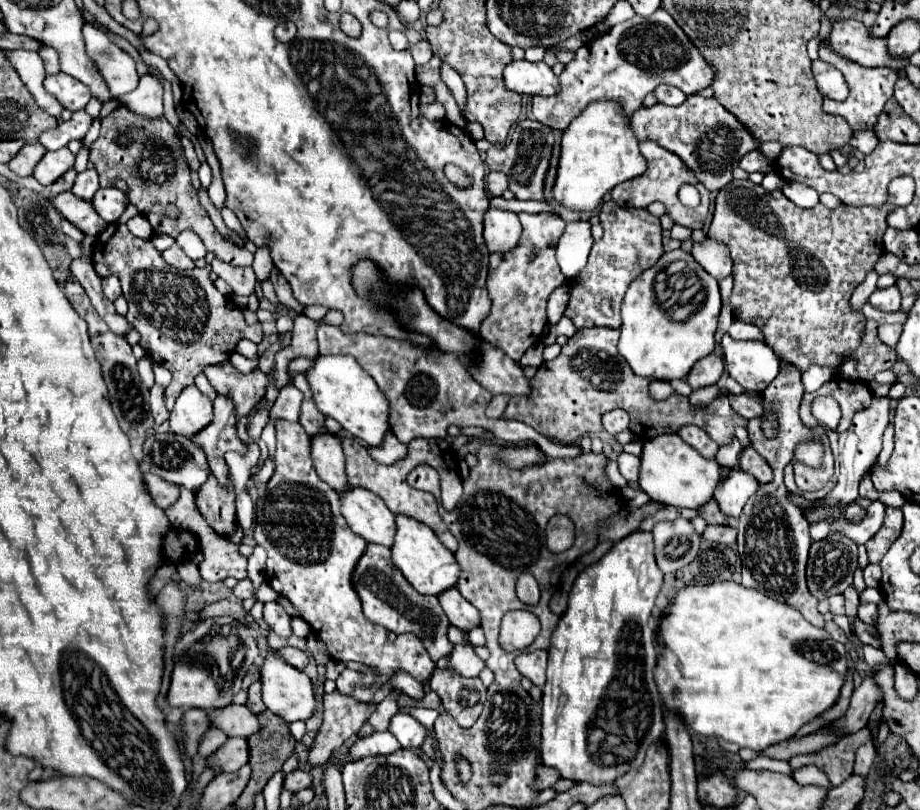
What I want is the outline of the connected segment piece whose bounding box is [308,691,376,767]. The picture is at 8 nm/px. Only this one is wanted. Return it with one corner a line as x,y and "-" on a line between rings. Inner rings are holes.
340,691
324,693
324,721
308,751
310,767
324,765
336,747
360,731
374,709
376,703
360,703

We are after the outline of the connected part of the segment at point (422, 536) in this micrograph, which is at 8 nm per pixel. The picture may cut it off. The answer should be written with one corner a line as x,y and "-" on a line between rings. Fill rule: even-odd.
396,515
396,537
390,547
392,563
402,571
408,583
422,595
440,595
448,587
456,585
458,579
458,563
454,553
448,551
434,531
422,521
416,521
408,515

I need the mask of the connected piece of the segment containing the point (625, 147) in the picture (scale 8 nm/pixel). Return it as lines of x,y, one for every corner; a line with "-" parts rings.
590,103
590,107
562,133
560,161
552,197
570,211
592,213
608,191
612,191
622,181
642,175
644,169
646,163
638,151
638,139
630,131
618,103

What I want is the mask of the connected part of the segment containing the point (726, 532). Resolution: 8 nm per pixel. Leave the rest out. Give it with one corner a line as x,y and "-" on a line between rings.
708,525
704,529
702,537
708,541
714,541
714,543
732,545
732,543
736,543
736,527
734,525

